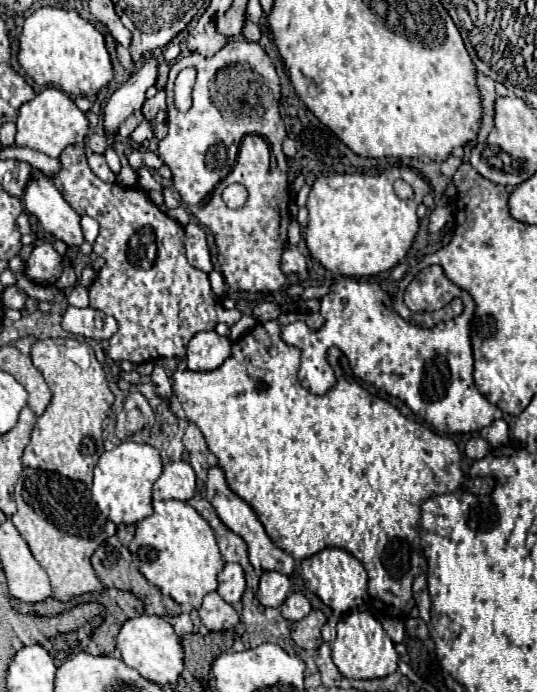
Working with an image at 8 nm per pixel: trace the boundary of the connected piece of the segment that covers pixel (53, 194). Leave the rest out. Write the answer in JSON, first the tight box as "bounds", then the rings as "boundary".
{"bounds":[23,170,83,246],"boundary":[[[35,170],[23,192],[25,210],[39,218],[41,226],[55,238],[69,246],[83,244],[81,216],[65,202],[61,192],[55,188],[53,178],[41,170]]]}

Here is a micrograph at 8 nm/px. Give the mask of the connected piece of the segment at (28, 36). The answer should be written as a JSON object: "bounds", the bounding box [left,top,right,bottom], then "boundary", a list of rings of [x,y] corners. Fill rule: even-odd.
{"bounds":[19,6,113,96],"boundary":[[[43,6],[23,24],[19,38],[19,64],[39,86],[55,86],[69,96],[95,96],[113,80],[113,64],[103,34],[75,10]]]}

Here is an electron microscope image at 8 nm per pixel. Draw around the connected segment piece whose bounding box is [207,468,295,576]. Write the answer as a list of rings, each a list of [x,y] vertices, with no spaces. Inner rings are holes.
[[[211,468],[211,470],[209,470],[209,478],[207,478],[207,500],[213,504],[213,508],[217,510],[219,518],[221,518],[233,532],[237,532],[237,534],[245,540],[245,544],[247,544],[247,548],[249,548],[249,560],[251,560],[253,564],[255,564],[255,560],[259,560],[259,564],[261,564],[263,570],[275,570],[275,572],[281,572],[281,574],[285,574],[285,576],[291,576],[291,574],[293,574],[293,570],[295,570],[295,560],[293,560],[293,556],[289,556],[285,550],[277,548],[277,546],[269,540],[267,532],[265,532],[263,524],[259,522],[257,514],[253,512],[253,508],[251,508],[249,504],[245,504],[245,500],[241,500],[237,494],[231,492],[231,488],[229,488],[227,482],[225,482],[225,476],[223,476],[221,468]]]

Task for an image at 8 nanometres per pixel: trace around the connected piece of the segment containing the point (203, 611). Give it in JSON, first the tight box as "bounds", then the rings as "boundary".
{"bounds":[199,592,239,630],"boundary":[[[211,592],[203,598],[199,616],[209,630],[231,630],[239,624],[239,614],[235,612],[235,608],[227,604],[217,592]]]}

